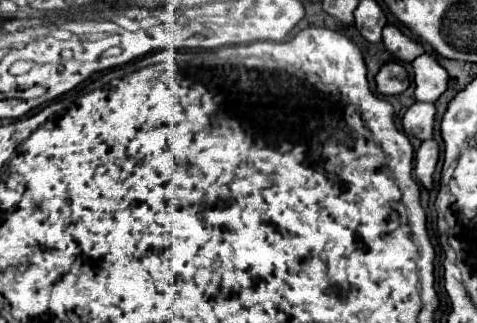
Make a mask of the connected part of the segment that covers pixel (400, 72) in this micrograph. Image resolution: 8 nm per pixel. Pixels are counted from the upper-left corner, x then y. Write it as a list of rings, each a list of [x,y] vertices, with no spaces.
[[[391,61],[379,69],[375,83],[377,83],[379,95],[401,95],[409,87],[409,75],[403,65],[399,65],[397,61]]]

